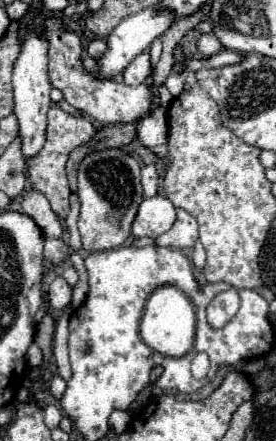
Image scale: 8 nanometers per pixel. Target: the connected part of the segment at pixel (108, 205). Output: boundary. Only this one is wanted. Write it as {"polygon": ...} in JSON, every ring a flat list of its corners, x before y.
{"polygon":[[105,149,87,155,79,163,79,233,87,253,121,247,131,237,131,225,143,201,141,163,123,149]]}

